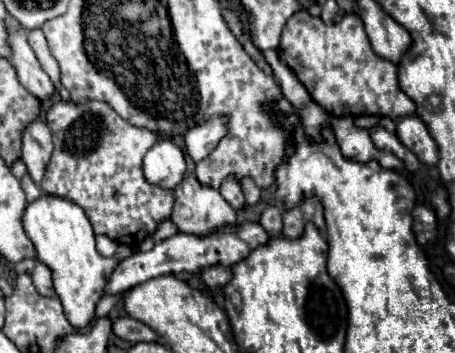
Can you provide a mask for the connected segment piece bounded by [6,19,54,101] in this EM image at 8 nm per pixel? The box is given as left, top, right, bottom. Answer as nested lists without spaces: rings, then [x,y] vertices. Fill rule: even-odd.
[[[8,19],[6,31],[8,31],[8,43],[12,47],[12,55],[10,55],[8,61],[16,69],[16,75],[20,79],[20,83],[32,95],[36,95],[40,101],[50,99],[54,95],[54,85],[52,85],[50,77],[42,71],[34,51],[28,45],[26,29],[22,29],[16,21]]]

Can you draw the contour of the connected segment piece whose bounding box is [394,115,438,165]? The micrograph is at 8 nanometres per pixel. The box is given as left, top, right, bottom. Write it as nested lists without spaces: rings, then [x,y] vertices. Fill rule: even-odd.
[[[410,115],[396,121],[396,135],[400,135],[400,143],[408,147],[424,165],[436,165],[438,161],[438,149],[434,139],[430,137],[428,129],[422,121],[418,121],[418,115]]]

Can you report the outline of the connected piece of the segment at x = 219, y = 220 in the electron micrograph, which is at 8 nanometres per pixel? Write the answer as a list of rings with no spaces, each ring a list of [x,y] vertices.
[[[190,173],[176,189],[174,189],[174,209],[170,221],[178,227],[180,233],[194,233],[194,235],[208,235],[216,231],[222,225],[232,225],[236,223],[236,213],[234,209],[226,203],[226,199],[214,189],[214,187],[204,187],[198,183],[198,179]]]

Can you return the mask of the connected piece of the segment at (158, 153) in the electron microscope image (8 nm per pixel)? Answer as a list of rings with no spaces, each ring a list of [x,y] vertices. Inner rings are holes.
[[[158,137],[144,157],[146,181],[162,189],[174,189],[186,171],[186,159],[182,147],[170,137]]]

